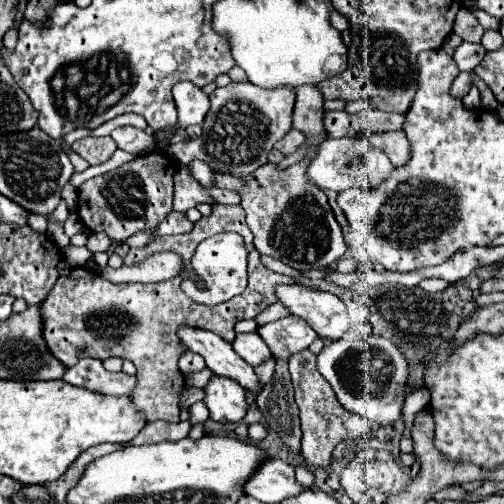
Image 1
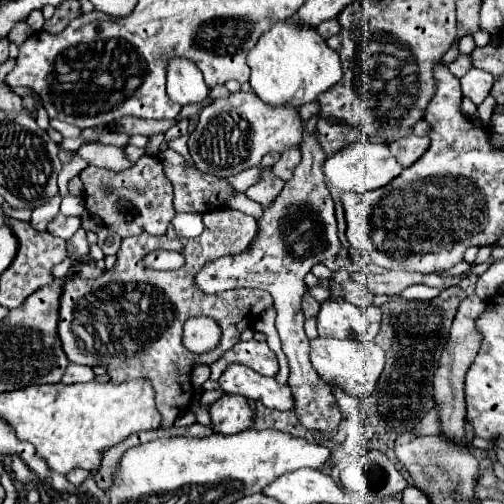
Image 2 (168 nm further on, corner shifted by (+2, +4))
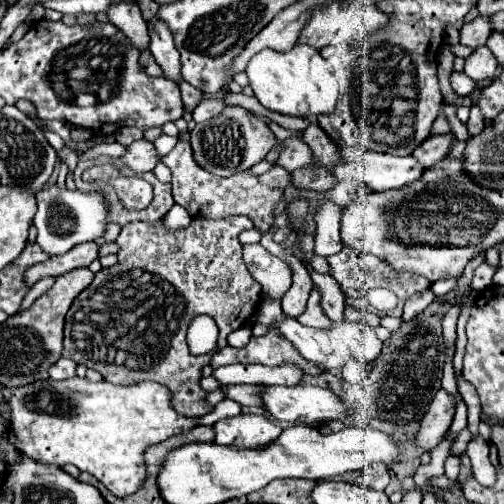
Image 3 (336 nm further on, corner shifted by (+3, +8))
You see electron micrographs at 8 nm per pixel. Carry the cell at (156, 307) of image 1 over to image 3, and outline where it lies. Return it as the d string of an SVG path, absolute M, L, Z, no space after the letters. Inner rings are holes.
M230 216L230 218L220 218L220 220L196 218L196 220L192 220L192 224L190 224L188 228L184 228L184 230L180 230L180 232L174 232L174 234L166 232L163 219L156 222L156 224L134 222L134 224L124 226L122 232L120 232L120 236L118 236L118 240L116 240L116 244L118 244L118 248L120 248L120 250L118 250L118 264L112 266L112 268L102 268L102 270L94 276L92 284L90 284L88 288L84 288L84 290L74 298L74 302L72 302L72 306L70 306L68 314L66 314L66 324L64 324L64 352L62 352L62 354L64 354L66 358L74 360L76 364L84 364L84 366L88 366L88 368L98 370L108 382L114 382L114 384L134 384L134 382L138 382L138 380L154 380L154 382L158 382L158 384L164 384L164 386L172 392L172 398L170 398L172 408L174 408L176 412L180 412L182 416L202 416L202 414L210 412L212 408L204 402L206 392L204 392L204 390L200 388L200 384L198 384L200 378L202 378L202 376L200 376L200 370L202 370L202 366L206 366L206 364L210 362L210 354L204 354L204 356L192 356L192 354L190 354L190 350L188 350L188 346L186 346L186 328L188 328L190 320L192 320L194 316L198 316L198 314L220 316L220 348L224 348L224 346L228 344L228 342L226 342L226 336L228 336L232 330L244 326L254 312L258 310L258 306L260 306L260 302L262 302L262 286L250 276L248 268L244 266L244 262L242 262L242 244L238 242L238 234L240 234L242 230L250 230L250 228L254 228L254 222L252 222L252 218L248 218L248 216Z

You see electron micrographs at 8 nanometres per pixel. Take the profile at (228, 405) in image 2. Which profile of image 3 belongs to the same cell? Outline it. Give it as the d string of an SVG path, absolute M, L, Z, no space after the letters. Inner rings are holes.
M238 414L232 418L222 418L212 424L214 428L214 442L230 444L236 448L260 448L268 444L282 432L282 428L270 422L266 416L260 414Z

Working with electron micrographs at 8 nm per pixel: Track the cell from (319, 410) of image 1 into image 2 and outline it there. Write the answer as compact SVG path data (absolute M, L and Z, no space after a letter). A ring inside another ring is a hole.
M305 134L301 144L301 162L295 168L291 180L285 182L285 188L275 198L275 202L265 208L261 218L261 234L253 242L249 252L237 256L217 258L207 264L197 274L197 284L205 294L219 294L231 288L261 288L267 290L277 308L277 332L283 344L283 352L289 360L289 386L295 396L295 410L301 424L307 430L319 430L323 434L335 432L341 422L341 412L335 404L335 398L329 390L329 384L323 382L309 362L309 338L303 332L305 316L301 312L301 298L307 290L303 278L319 262L325 262L339 252L337 222L333 210L333 198L325 186L323 162L325 154L315 140L315 134Z

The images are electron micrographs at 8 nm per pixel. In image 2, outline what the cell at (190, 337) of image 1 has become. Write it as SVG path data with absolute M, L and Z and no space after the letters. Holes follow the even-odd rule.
M231 364L219 378L219 386L225 392L241 394L247 400L261 402L271 410L291 410L295 406L291 388L287 384L279 384L275 378L259 376L243 364Z

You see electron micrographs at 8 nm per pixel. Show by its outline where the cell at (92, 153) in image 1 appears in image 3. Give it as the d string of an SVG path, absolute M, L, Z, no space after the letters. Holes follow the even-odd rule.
M136 140L130 146L126 146L126 152L120 156L120 160L134 172L146 172L146 170L154 170L158 156L154 150L154 144L148 140Z

